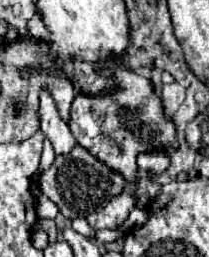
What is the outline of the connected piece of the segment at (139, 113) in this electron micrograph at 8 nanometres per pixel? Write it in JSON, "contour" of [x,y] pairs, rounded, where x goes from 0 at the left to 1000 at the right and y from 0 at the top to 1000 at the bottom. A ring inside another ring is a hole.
{"contour":[[[560,261],[531,292],[541,346],[493,354],[455,377],[368,362],[340,409],[330,502],[359,549],[407,572],[445,611],[493,626],[550,673],[608,689],[608,735],[541,767],[483,821],[416,844],[416,868],[445,891],[550,891],[608,844],[617,821],[656,798],[646,735],[656,735],[656,603],[722,588],[799,588],[828,595],[847,556],[847,502],[818,455],[789,447],[770,377],[742,362],[732,323],[703,300],[636,284],[617,261]]]}

